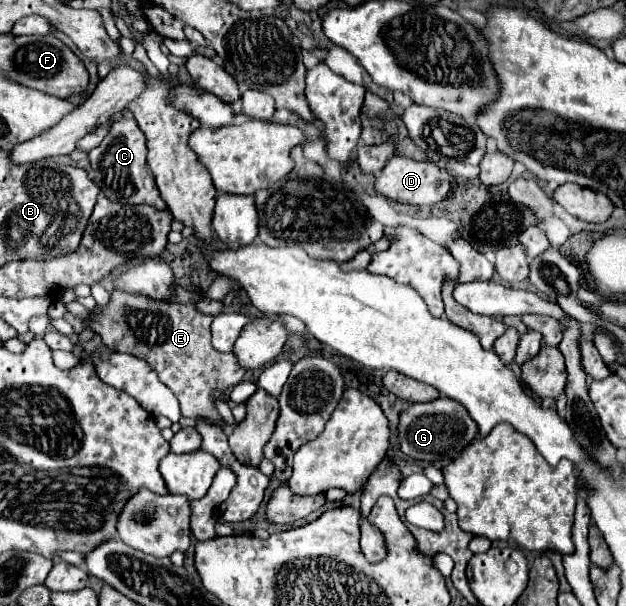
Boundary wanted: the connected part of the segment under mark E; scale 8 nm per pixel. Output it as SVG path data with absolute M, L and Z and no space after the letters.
M113 291L111 301L93 311L89 327L97 331L109 349L145 359L147 365L157 371L159 381L179 399L183 417L221 423L213 393L219 391L227 395L227 391L243 379L245 371L237 365L233 353L219 353L211 347L211 321L211 315L199 313L193 305L159 305L159 301L151 301L151 297Z

